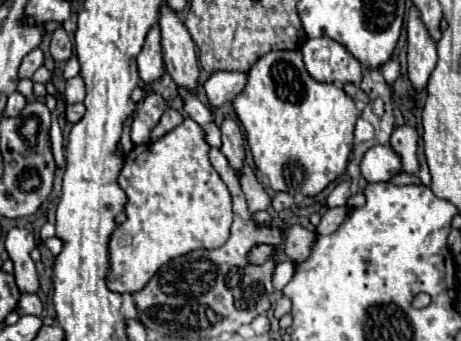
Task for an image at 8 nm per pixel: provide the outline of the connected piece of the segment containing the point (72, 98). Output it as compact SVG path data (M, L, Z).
M79 76L67 80L67 86L65 86L65 102L67 104L75 104L75 102L83 102L83 98L85 98L83 80Z

